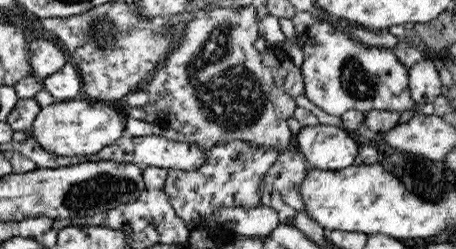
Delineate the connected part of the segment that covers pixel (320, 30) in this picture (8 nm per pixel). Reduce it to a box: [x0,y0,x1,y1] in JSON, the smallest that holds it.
[300,21,418,116]

